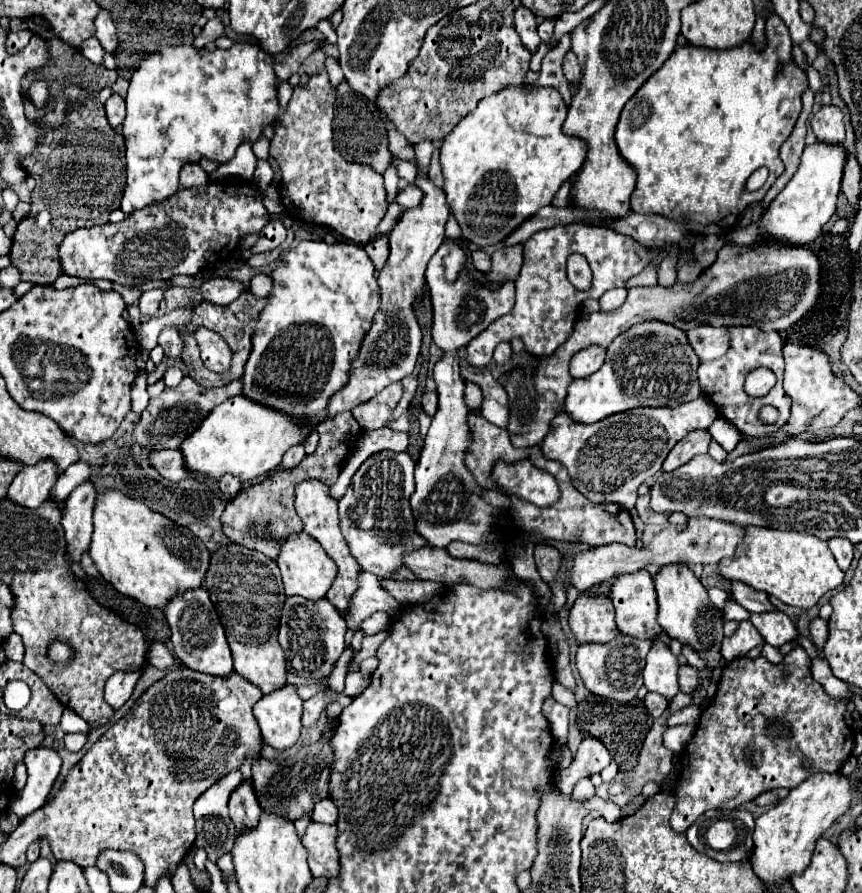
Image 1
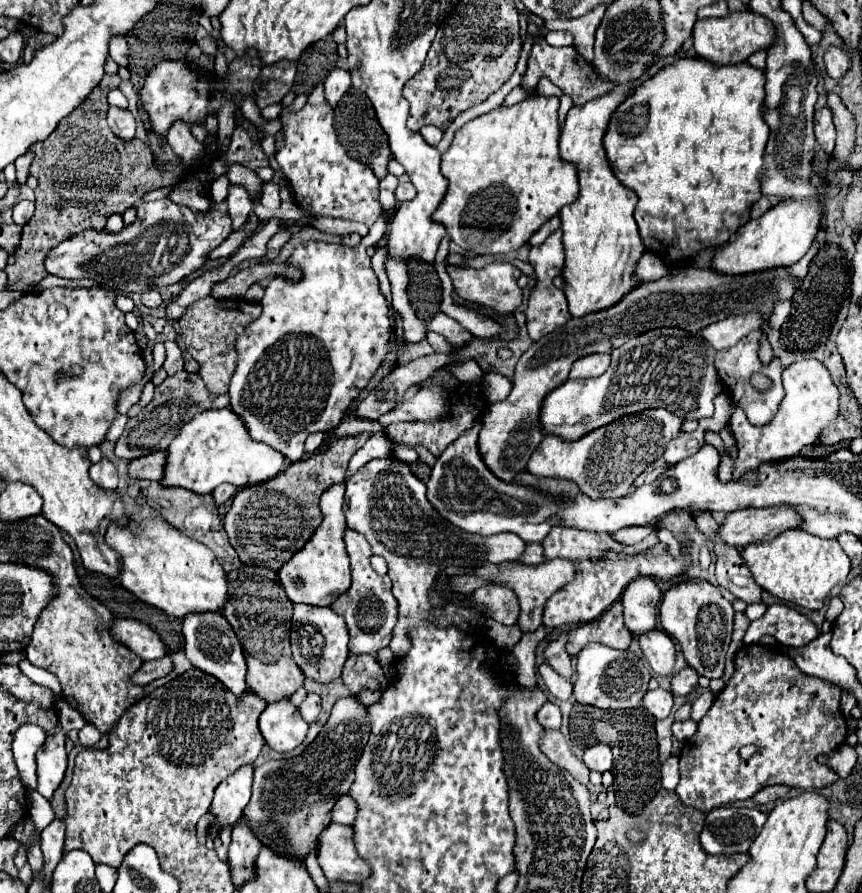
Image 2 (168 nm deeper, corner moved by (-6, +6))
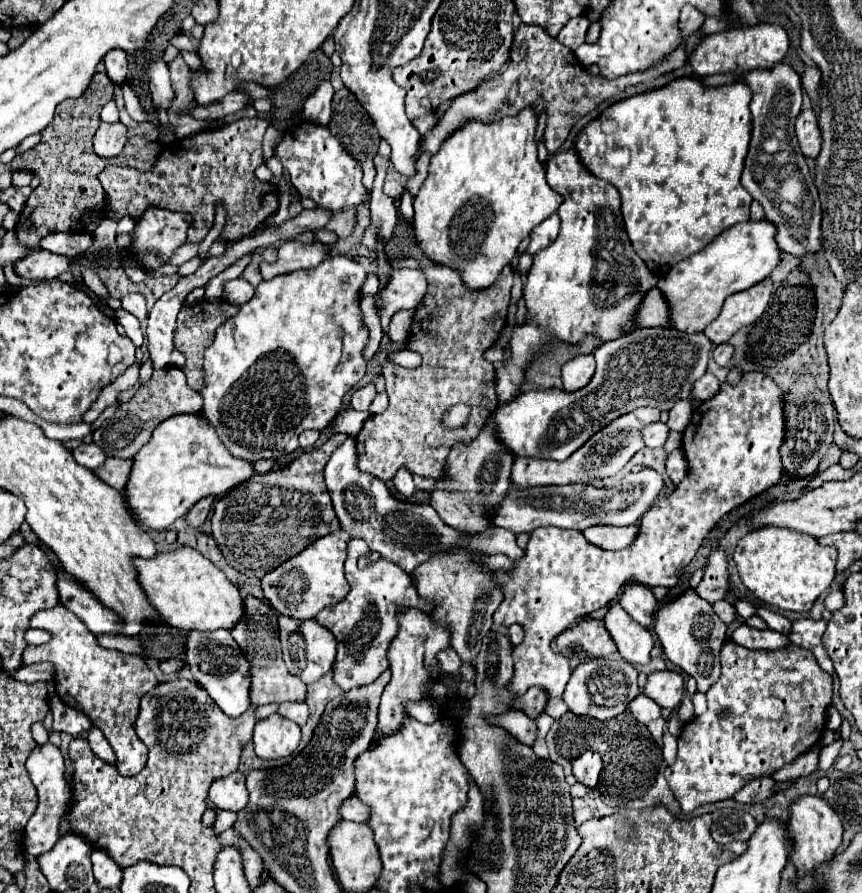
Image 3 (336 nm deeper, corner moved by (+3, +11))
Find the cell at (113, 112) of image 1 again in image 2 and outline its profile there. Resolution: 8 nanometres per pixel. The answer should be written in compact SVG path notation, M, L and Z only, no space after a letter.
M110 106L106 120L108 120L108 124L110 124L110 130L112 130L118 138L122 138L122 140L134 140L136 122L134 122L134 116L132 116L128 110L120 110L120 108Z

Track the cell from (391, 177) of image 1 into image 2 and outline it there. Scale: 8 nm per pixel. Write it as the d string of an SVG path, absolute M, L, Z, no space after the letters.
M382 213L369 227L368 235L358 246L304 242L290 258L302 270L300 282L272 278L262 298L262 314L254 320L244 336L238 336L238 366L230 378L230 410L240 416L252 440L272 444L290 462L304 454L304 440L310 430L330 430L340 424L350 402L364 390L388 354L392 338L392 320L386 298L380 292L378 278L370 266L367 248L383 237L387 216Z

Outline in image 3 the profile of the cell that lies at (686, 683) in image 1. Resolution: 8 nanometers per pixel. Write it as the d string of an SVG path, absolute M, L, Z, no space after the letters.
M669 669L651 673L645 685L645 695L655 699L665 709L675 709L685 695L683 677L677 671Z

